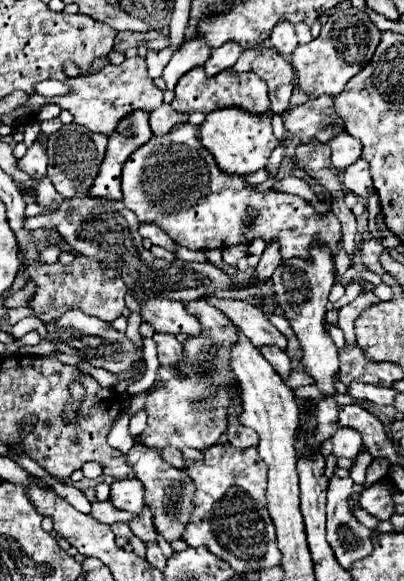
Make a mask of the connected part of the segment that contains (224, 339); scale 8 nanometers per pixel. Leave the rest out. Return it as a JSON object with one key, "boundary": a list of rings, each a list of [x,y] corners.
{"boundary":[[[207,300],[187,302],[185,310],[203,322],[203,336],[189,338],[185,342],[185,368],[159,366],[155,390],[147,398],[147,428],[137,438],[147,446],[163,448],[197,448],[205,450],[213,446],[227,426],[227,404],[229,394],[225,392],[225,382],[229,380],[229,348],[237,340],[231,322],[223,312],[211,306]]]}

